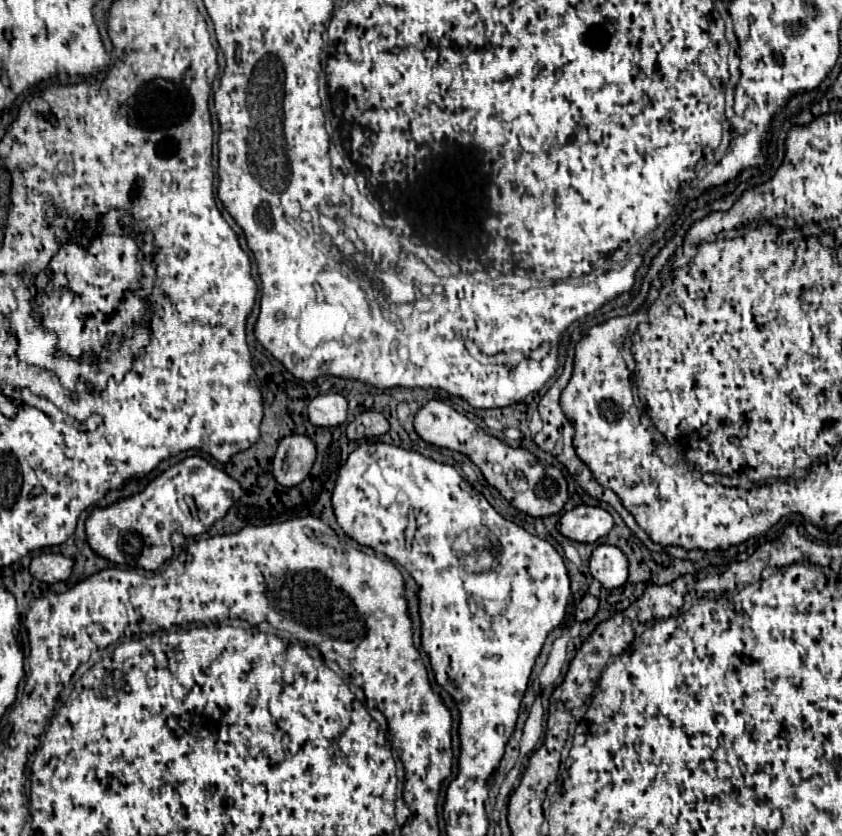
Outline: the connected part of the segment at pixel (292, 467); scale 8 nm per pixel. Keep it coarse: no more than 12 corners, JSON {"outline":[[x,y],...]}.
{"outline":[[286,436],[272,474],[286,488],[298,486],[316,460],[308,436]]}

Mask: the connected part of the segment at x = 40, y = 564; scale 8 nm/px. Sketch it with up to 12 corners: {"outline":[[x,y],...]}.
{"outline":[[38,554],[30,572],[54,584],[70,576],[74,562],[62,554]]}

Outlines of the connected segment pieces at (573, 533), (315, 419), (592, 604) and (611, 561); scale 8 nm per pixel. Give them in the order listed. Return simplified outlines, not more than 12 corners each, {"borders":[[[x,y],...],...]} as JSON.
{"borders":[[[576,506],[556,524],[574,542],[598,542],[612,528],[600,506]],[[340,394],[316,396],[308,406],[314,426],[340,426],[348,404]],[[586,594],[576,606],[576,620],[590,620],[598,610],[598,598]],[[600,544],[590,556],[590,574],[604,588],[628,578],[620,548]]]}

